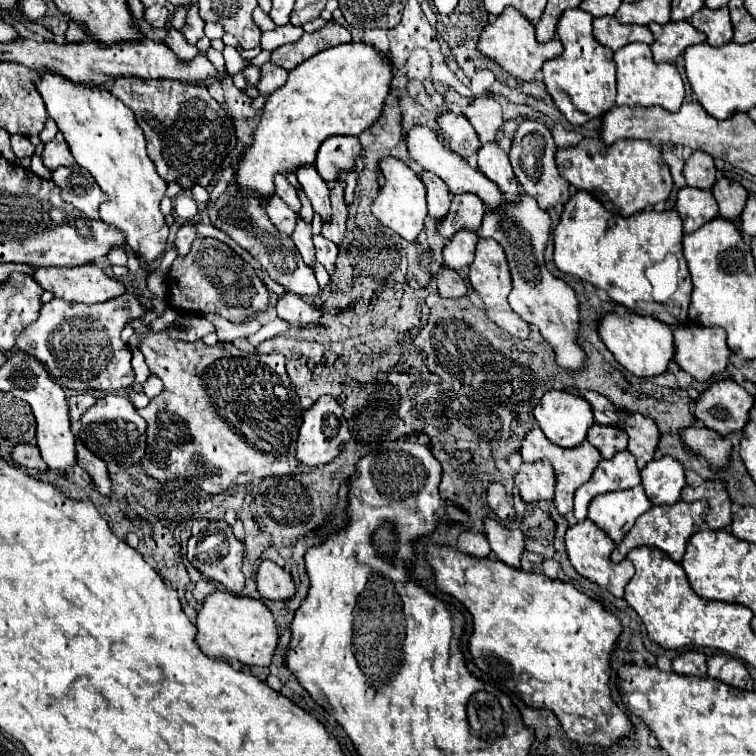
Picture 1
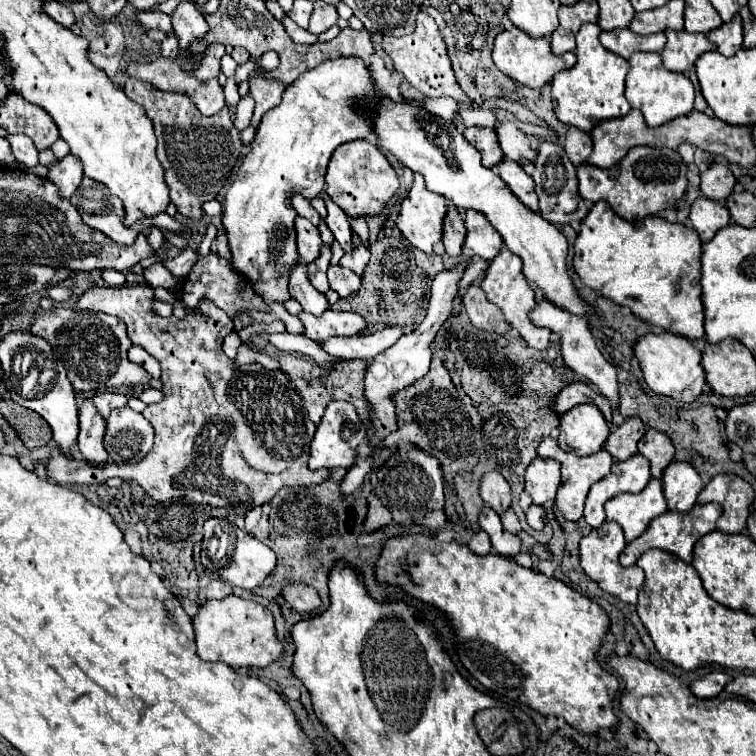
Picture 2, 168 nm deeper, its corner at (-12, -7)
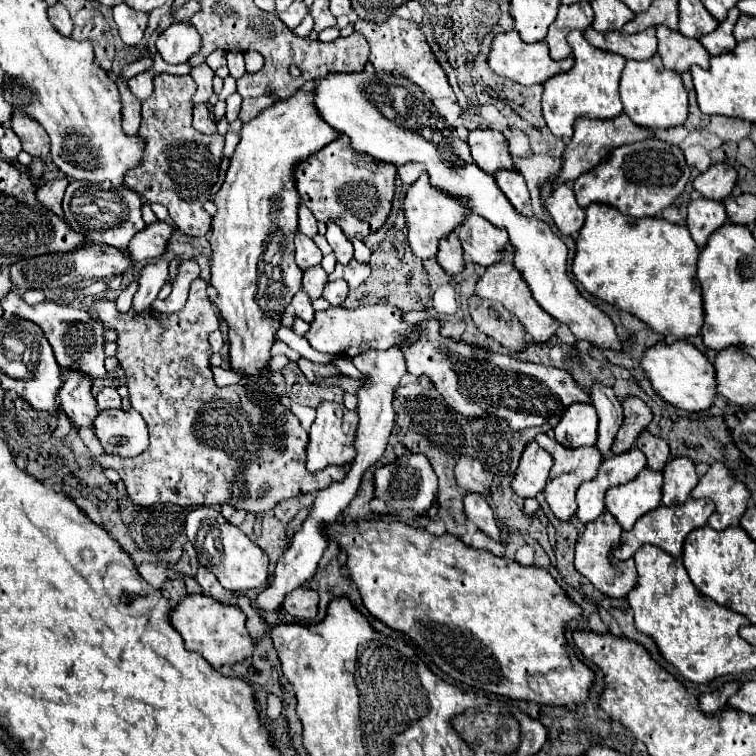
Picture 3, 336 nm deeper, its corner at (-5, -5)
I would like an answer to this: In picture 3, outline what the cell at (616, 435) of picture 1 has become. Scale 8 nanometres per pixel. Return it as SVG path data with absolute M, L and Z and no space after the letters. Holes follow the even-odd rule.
M627 397L623 403L623 425L613 443L613 453L623 453L633 447L639 433L651 423L653 413L639 397Z

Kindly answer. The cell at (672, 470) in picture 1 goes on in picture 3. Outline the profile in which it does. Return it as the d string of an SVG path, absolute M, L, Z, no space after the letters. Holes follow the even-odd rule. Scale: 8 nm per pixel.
M689 457L671 459L663 469L663 505L681 505L689 499L689 493L697 485L699 477L695 463Z

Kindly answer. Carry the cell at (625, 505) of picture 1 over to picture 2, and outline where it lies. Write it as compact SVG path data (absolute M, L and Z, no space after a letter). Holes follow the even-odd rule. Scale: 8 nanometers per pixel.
M652 479L638 495L624 493L612 497L604 509L606 521L618 523L626 535L626 541L640 537L654 517L668 511L666 499L662 495L662 483L656 479Z

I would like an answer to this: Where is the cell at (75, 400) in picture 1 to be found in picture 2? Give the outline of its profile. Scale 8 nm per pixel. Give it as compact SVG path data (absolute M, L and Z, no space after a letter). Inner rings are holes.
M108 391L108 393L102 393L102 395L94 395L94 397L92 397L92 403L94 403L94 407L98 409L98 413L106 419L112 409L126 405L126 403L128 403L128 397L122 395L122 393L112 393L112 391Z

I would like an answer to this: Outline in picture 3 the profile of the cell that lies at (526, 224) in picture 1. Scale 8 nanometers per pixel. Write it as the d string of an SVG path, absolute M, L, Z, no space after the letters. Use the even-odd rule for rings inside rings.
M597 387L597 391L593 391L591 395L593 399L593 407L599 413L599 435L597 435L597 449L601 453L603 459L611 457L611 445L615 441L617 429L623 423L623 411L621 411L621 403L617 401L613 389L609 387Z

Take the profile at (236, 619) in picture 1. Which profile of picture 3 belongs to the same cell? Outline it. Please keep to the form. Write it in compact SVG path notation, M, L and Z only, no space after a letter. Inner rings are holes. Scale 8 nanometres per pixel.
M203 593L183 597L177 607L169 613L169 623L181 633L183 641L187 643L187 649L201 653L205 661L209 661L213 667L235 665L247 659L255 649L255 643L245 629L243 611L235 605L223 605Z

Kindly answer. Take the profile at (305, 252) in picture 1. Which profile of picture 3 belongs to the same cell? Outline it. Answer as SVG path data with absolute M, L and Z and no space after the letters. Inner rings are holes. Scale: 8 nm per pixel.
M321 265L311 267L303 273L303 291L309 295L309 299L319 299L323 293L323 287L327 283L327 273Z

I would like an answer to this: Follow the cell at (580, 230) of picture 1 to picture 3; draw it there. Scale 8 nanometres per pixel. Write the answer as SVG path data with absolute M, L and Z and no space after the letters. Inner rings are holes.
M593 203L585 211L587 219L579 231L577 253L573 259L573 275L577 277L577 281L591 295L639 317L667 341L679 341L699 335L703 325L703 297L701 285L695 277L699 247L691 239L689 229L683 225L673 225L663 217L633 219L603 203Z

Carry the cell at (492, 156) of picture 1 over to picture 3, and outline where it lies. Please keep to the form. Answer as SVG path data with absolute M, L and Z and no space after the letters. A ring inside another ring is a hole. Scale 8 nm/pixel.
M499 171L495 175L495 181L497 181L499 189L503 191L503 195L509 199L509 203L515 207L515 211L519 215L533 217L529 191L527 191L527 185L525 185L525 179L523 179L521 173L517 173L517 171Z

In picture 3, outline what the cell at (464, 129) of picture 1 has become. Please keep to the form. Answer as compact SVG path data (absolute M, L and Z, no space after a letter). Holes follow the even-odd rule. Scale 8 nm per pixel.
M473 129L469 133L469 147L475 163L487 171L487 173L497 173L501 169L515 169L509 145L503 133L493 131L493 129Z

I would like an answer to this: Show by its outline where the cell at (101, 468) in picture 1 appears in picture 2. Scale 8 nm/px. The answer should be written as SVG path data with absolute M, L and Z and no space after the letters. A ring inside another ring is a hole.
M86 399L80 405L78 411L80 419L80 435L78 435L78 447L82 451L82 459L92 465L106 465L108 453L104 449L102 437L104 437L104 419L100 413L96 413L96 407Z

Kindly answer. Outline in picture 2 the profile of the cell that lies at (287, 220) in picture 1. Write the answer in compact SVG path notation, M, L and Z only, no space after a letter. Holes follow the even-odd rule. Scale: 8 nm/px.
M296 217L294 221L294 229L296 229L296 243L298 243L298 253L300 257L304 257L304 261L314 261L318 257L322 239L318 229L304 217Z

